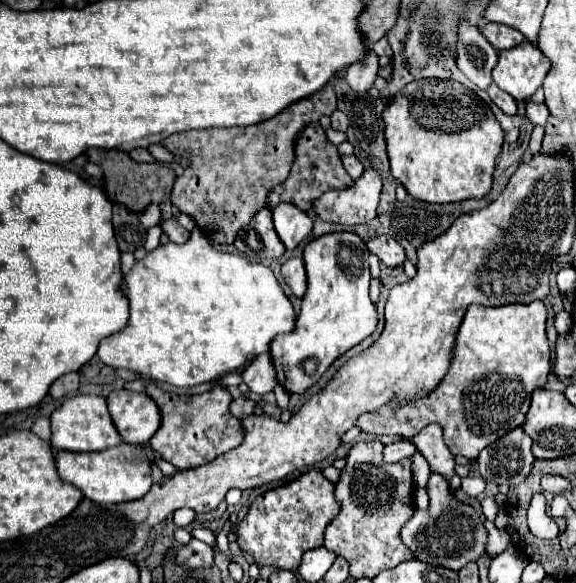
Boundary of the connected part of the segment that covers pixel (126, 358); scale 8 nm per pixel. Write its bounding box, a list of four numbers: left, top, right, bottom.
[100,227,296,389]

